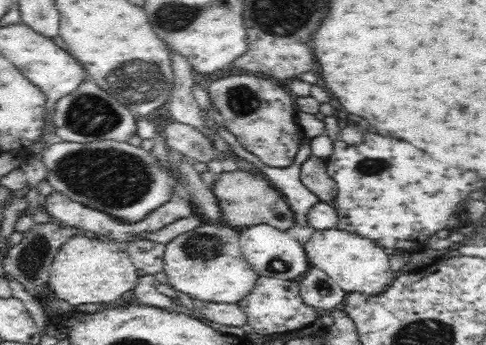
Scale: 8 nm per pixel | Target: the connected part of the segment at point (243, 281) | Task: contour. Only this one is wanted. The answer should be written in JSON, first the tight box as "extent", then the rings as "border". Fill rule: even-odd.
{"extent":[162,223,260,304],"border":[[[203,223],[201,227],[168,241],[162,259],[168,285],[192,300],[207,303],[237,304],[247,297],[260,275],[247,263],[240,251],[240,230],[228,224]]]}

